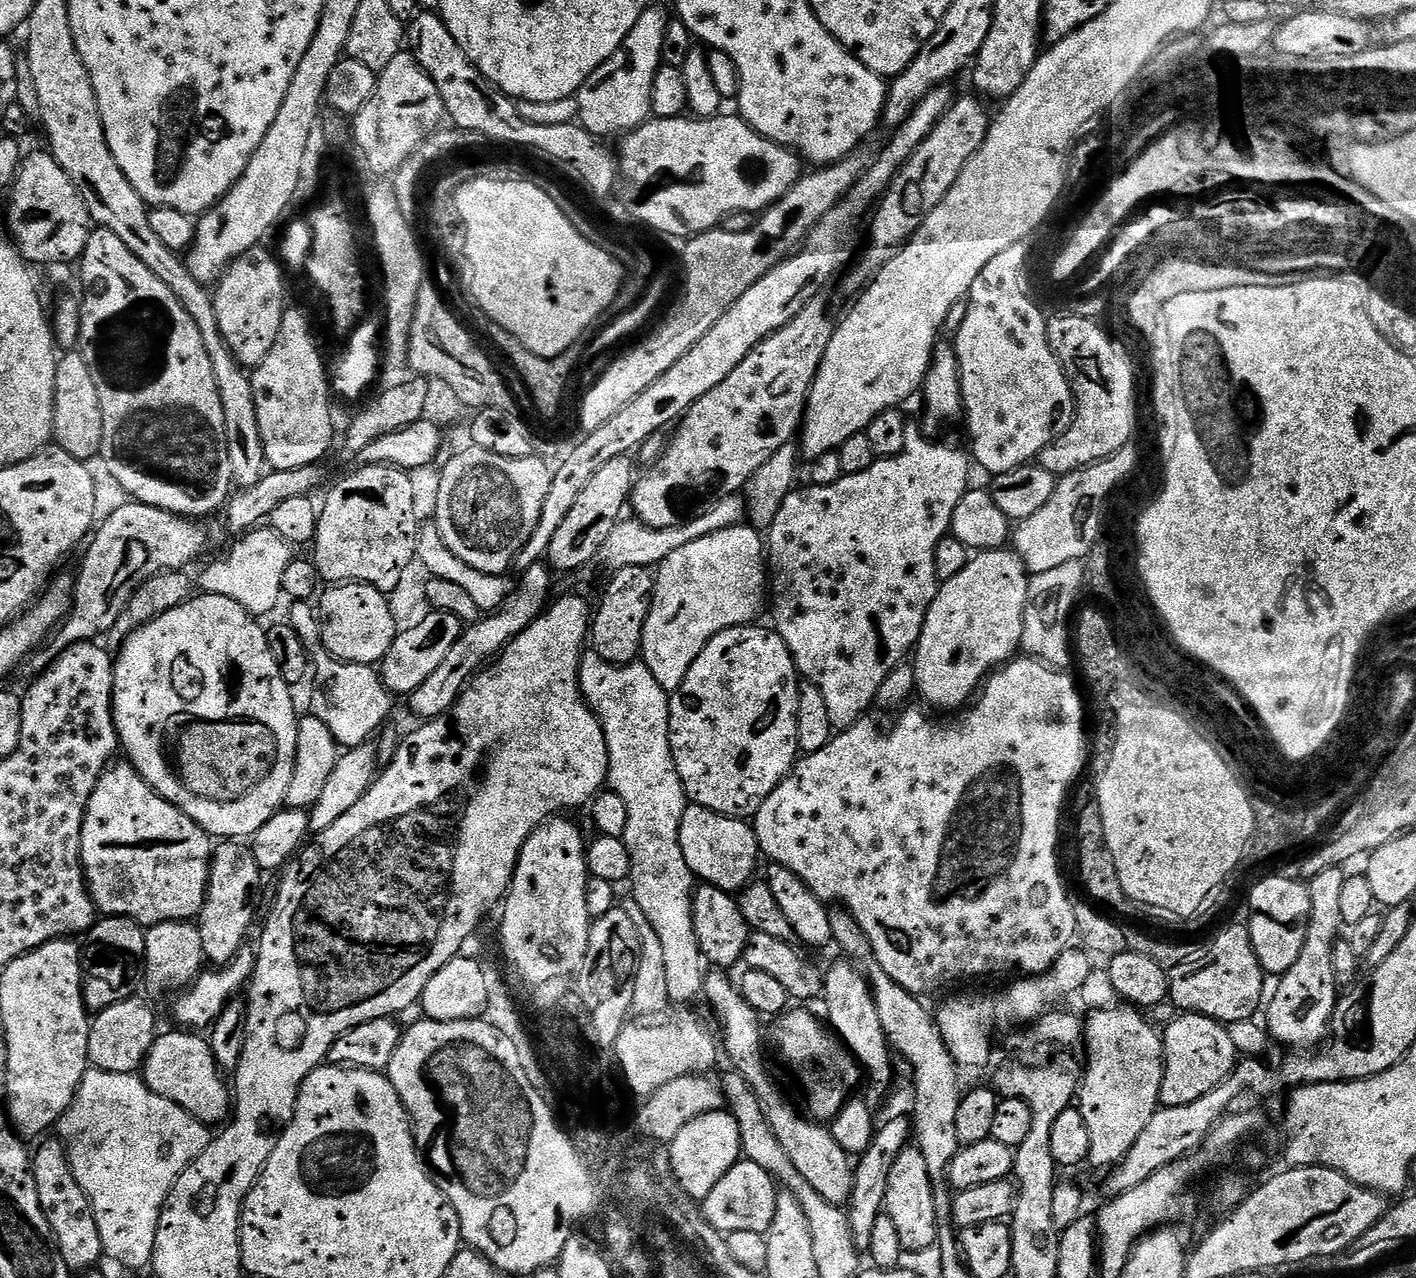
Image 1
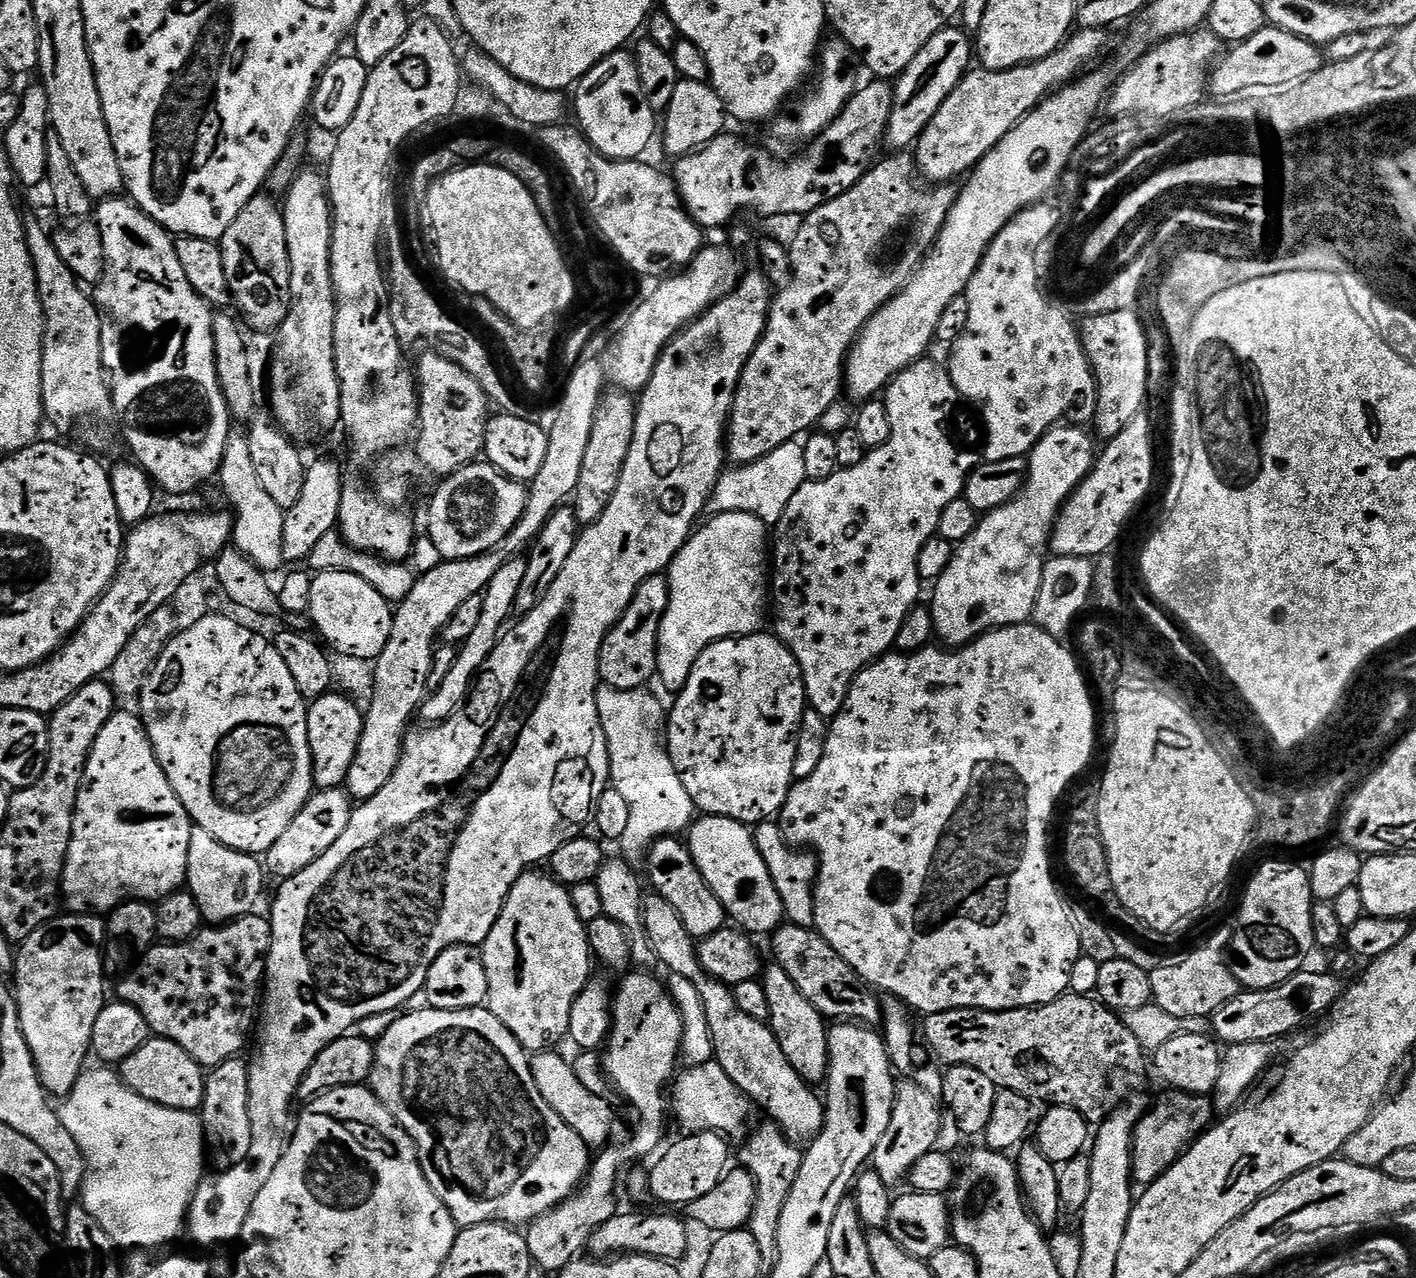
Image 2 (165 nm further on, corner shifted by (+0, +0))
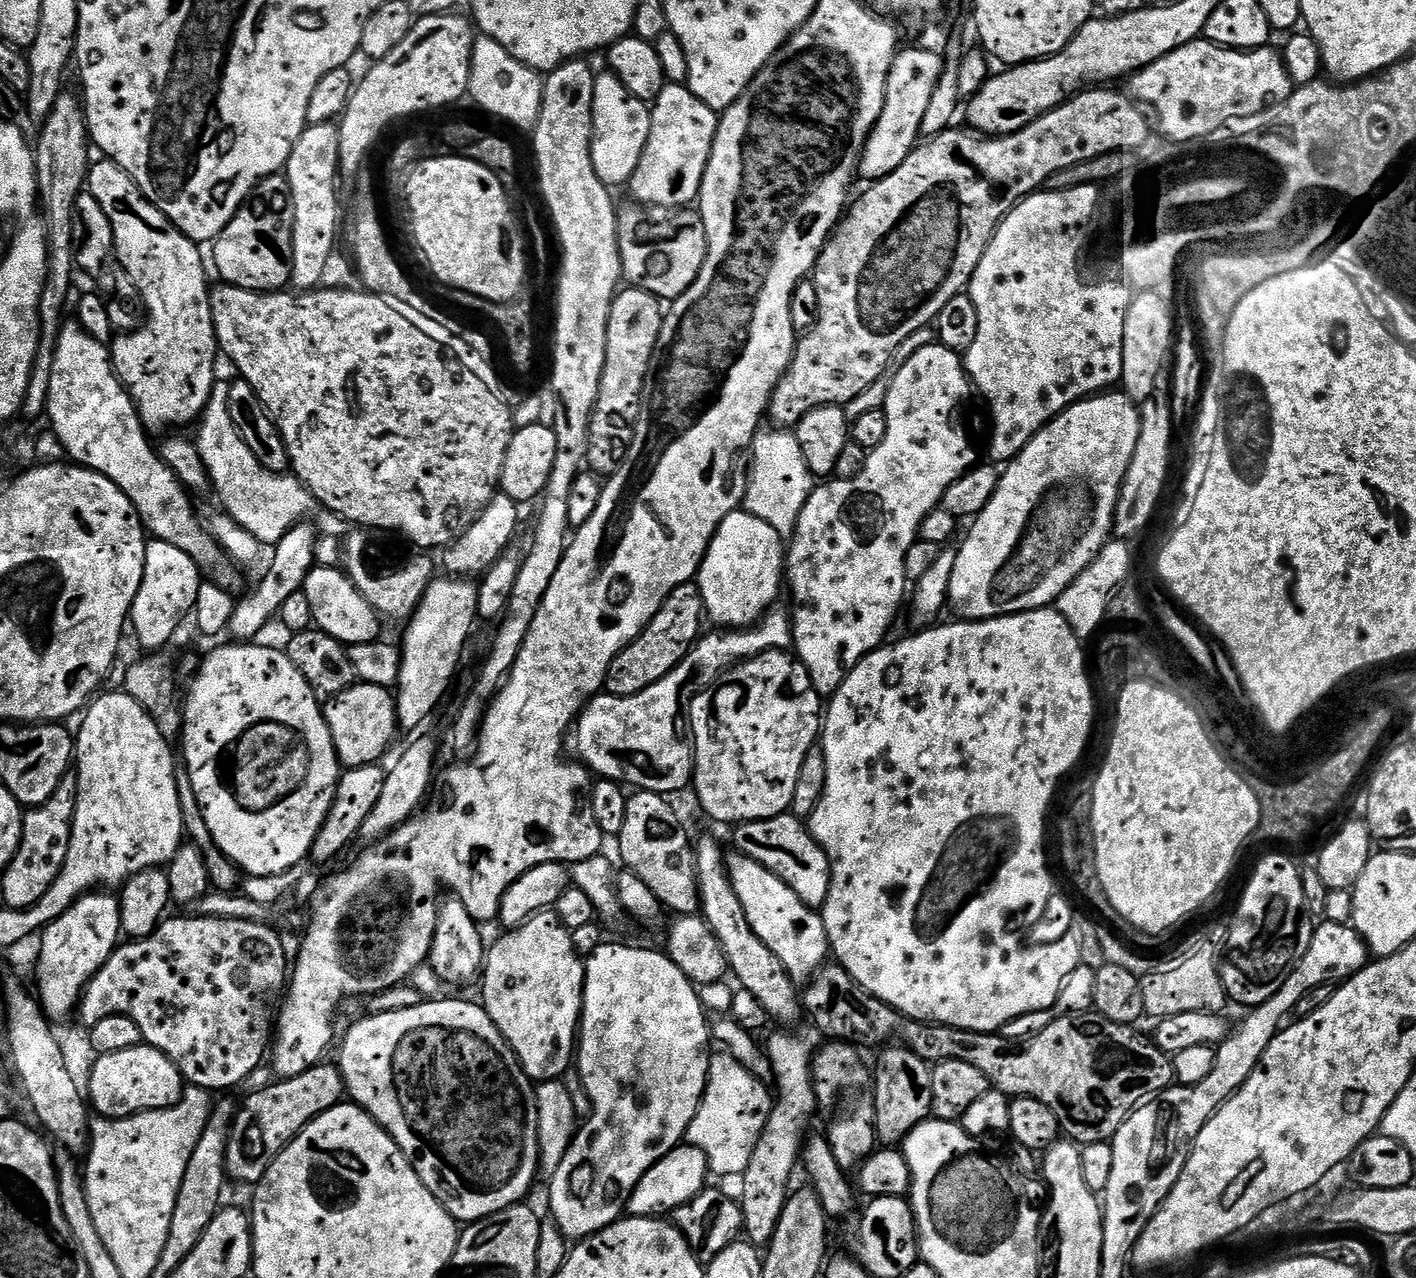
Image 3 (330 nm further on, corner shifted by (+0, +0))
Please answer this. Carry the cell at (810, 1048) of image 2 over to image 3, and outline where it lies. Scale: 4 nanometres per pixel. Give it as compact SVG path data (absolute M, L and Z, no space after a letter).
M704 836L694 844L696 853L696 877L700 887L700 912L704 921L714 930L718 942L722 942L722 950L726 954L728 971L740 988L750 990L762 1006L766 1006L769 1017L773 1021L781 1020L781 1025L792 1026L802 1016L802 996L798 985L790 978L786 966L778 962L778 954L754 934L750 922L746 918L746 910L742 910L742 902L738 902L738 894L734 894L734 886L728 877L728 861L726 852L712 836Z

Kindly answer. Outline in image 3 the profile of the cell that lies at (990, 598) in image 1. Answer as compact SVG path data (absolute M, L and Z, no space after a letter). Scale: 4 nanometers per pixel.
M1108 390L1103 394L1088 397L1080 400L1071 408L1066 409L1060 416L1045 426L1023 450L1003 469L1000 477L1000 485L996 488L994 498L974 517L971 521L972 529L968 537L961 542L956 552L954 562L954 574L950 574L950 590L948 599L951 607L956 607L961 612L965 621L994 620L997 616L1013 616L1019 612L1033 612L1036 608L1047 608L1055 605L1056 600L1094 562L1094 558L1109 543L1114 532L1116 522L1116 507L1120 491L1124 485L1126 474L1130 470L1130 462L1134 458L1134 450L1138 450L1138 434L1140 433L1140 408L1137 401L1130 399L1122 390Z

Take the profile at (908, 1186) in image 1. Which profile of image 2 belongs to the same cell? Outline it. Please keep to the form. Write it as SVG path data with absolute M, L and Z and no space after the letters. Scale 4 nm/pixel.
M901 1083L896 1090L894 1098L894 1114L890 1114L890 1127L886 1129L886 1138L882 1138L882 1142L878 1142L878 1146L874 1150L870 1164L871 1167L882 1178L882 1182L886 1182L889 1186L896 1186L909 1179L915 1168L918 1158L926 1158L926 1154L930 1154L937 1147L936 1144L940 1140L940 1112L942 1116L942 1104L935 1096L931 1096L926 1090L922 1090L917 1084Z

